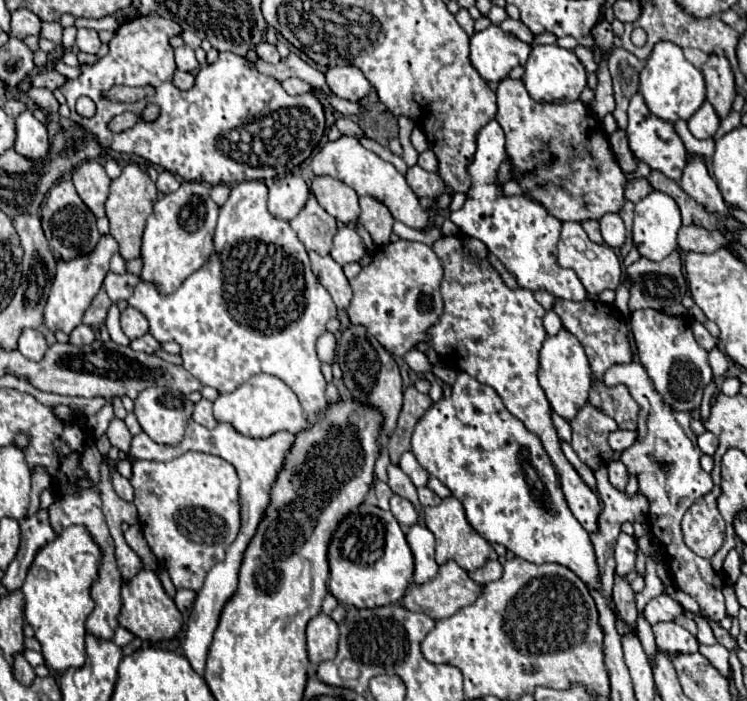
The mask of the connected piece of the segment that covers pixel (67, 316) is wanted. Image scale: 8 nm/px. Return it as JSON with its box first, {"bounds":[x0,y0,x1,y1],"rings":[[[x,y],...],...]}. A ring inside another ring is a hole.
{"bounds":[45,234,119,332],"rings":[[[105,234],[101,236],[101,240],[97,242],[95,250],[89,254],[81,254],[73,260],[59,260],[57,262],[57,274],[47,298],[47,308],[45,308],[45,326],[49,330],[63,330],[63,332],[71,332],[75,326],[81,324],[83,312],[87,310],[87,306],[91,304],[91,300],[97,296],[97,292],[103,286],[103,280],[109,272],[109,260],[111,256],[119,250],[119,244],[113,236]]]}

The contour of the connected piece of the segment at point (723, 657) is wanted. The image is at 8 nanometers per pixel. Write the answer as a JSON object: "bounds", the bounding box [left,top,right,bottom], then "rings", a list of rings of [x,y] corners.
{"bounds":[699,644,731,680],"rings":[[[699,644],[699,652],[721,672],[721,676],[725,676],[727,680],[731,680],[729,650],[725,646],[705,646],[705,644]]]}

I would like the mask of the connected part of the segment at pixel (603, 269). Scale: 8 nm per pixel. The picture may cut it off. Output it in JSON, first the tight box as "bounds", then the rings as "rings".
{"bounds":[559,222,623,294],"rings":[[[565,222],[559,240],[559,264],[573,268],[589,294],[601,294],[603,290],[615,290],[623,280],[622,266],[615,252],[607,244],[595,244],[587,238],[579,222]]]}

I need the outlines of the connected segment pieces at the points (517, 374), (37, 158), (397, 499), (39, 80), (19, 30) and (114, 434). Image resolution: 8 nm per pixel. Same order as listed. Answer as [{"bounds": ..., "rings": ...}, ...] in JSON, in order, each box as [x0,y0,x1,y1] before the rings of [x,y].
[{"bounds":[415,234,601,532],"rings":[[[465,234],[441,236],[433,242],[433,250],[445,268],[441,282],[445,308],[437,324],[427,328],[427,340],[415,344],[415,348],[419,352],[429,352],[431,348],[437,352],[441,364],[467,372],[481,384],[495,388],[507,410],[541,440],[559,474],[561,490],[573,516],[587,532],[597,530],[597,516],[601,512],[599,498],[563,456],[561,440],[551,420],[549,400],[537,380],[537,354],[547,338],[541,322],[547,310],[533,298],[531,290],[511,290],[505,286],[499,272],[491,266],[489,250],[481,240]]]},{"bounds":[15,110,49,162],"rings":[[[29,110],[17,116],[15,150],[33,162],[41,162],[49,154],[47,128]]]},{"bounds":[391,496,417,530],"rings":[[[393,496],[391,498],[391,512],[393,512],[393,516],[397,518],[397,522],[407,530],[407,528],[411,528],[413,524],[417,524],[417,512],[415,512],[415,508],[413,508],[413,504],[411,502],[405,502],[405,498],[401,498],[401,496]]]},{"bounds":[31,70,65,90],"rings":[[[41,70],[41,72],[37,72],[37,74],[31,78],[31,84],[33,84],[35,88],[55,90],[55,88],[61,86],[63,80],[65,80],[65,78],[63,78],[61,74],[57,74],[55,70]]]},{"bounds":[11,8,41,38],"rings":[[[25,8],[15,10],[11,14],[11,32],[17,38],[29,36],[29,34],[39,36],[39,32],[41,32],[41,20],[31,10],[25,10]]]},{"bounds":[109,418,131,454],"rings":[[[113,418],[113,420],[111,420],[111,424],[109,424],[109,442],[111,442],[115,448],[123,450],[125,454],[129,452],[131,432],[127,430],[127,426],[125,426],[123,420],[119,420],[119,418]]]}]

